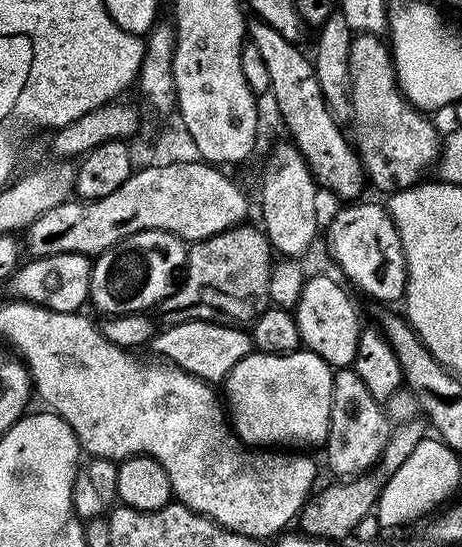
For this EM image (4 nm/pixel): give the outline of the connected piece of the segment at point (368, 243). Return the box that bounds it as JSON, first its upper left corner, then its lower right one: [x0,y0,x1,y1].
[327,200,408,302]

